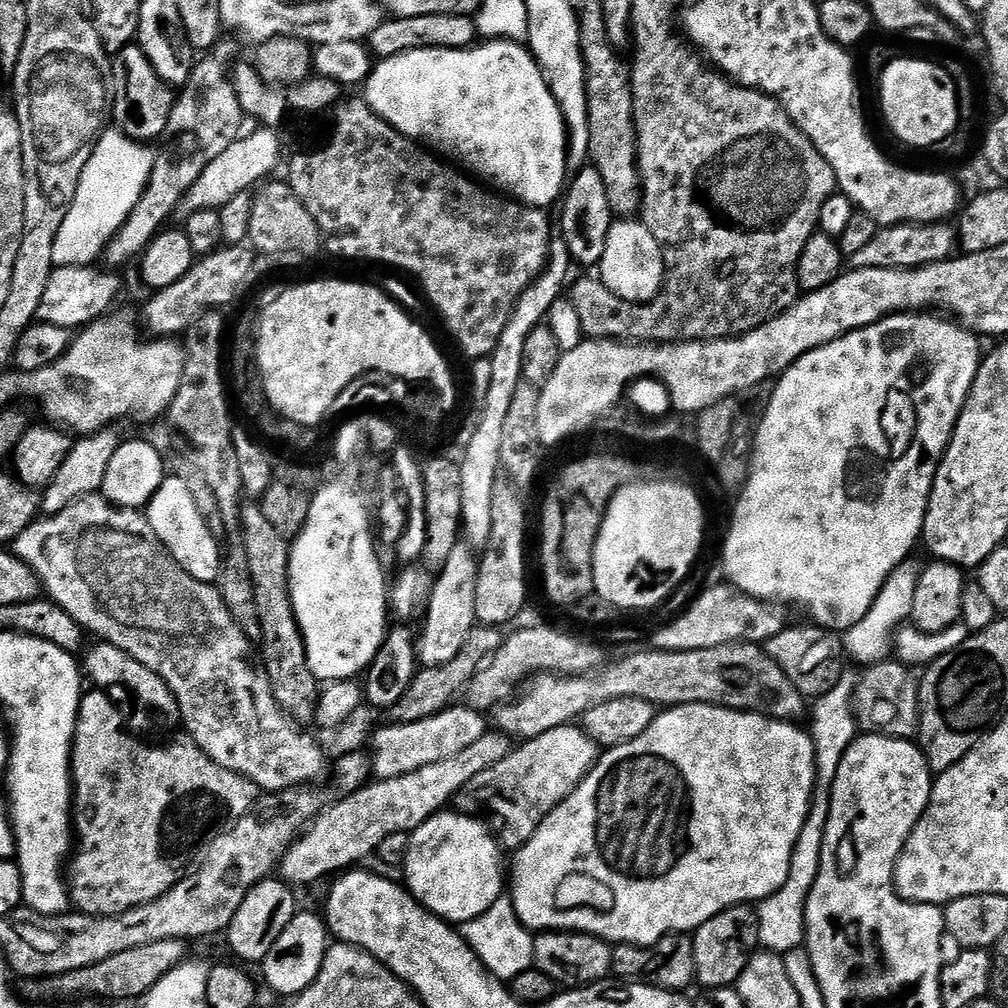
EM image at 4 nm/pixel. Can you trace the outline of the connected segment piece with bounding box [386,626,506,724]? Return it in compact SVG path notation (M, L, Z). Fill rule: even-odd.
M477 626L472 629L470 638L458 658L454 662L448 662L446 666L434 666L433 668L421 667L408 693L401 701L396 702L392 708L387 709L387 719L393 724L409 724L410 722L422 722L426 718L434 718L442 714L447 708L453 707L456 700L465 695L470 683L470 674L475 673L496 651L503 647L506 636L499 627Z

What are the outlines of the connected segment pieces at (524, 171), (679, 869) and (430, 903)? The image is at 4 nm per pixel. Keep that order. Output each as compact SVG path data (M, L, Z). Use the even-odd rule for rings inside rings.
M489 39L471 48L410 50L406 54L380 60L373 67L362 91L369 106L403 136L428 146L437 144L452 152L451 159L457 165L511 199L548 210L556 199L559 201L565 195L570 180L570 143L564 111L536 63L536 57L523 43Z
M677 704L668 706L657 715L655 722L646 730L646 734L642 734L638 738L634 738L629 744L619 744L617 748L609 748L599 757L595 768L589 772L571 795L567 796L555 810L550 813L545 820L540 823L540 829L532 836L532 839L523 845L524 848L516 856L516 865L510 868L510 895L512 905L516 908L521 922L528 927L533 933L543 934L546 932L585 932L591 936L596 936L600 940L607 940L613 945L617 944L656 944L659 940L663 940L666 936L673 934L692 934L697 928L701 928L706 922L710 922L710 918L714 918L720 912L725 912L727 908L747 905L748 900L759 902L772 896L786 882L790 874L792 866L792 855L798 846L798 840L802 834L802 830L808 821L808 814L812 810L812 801L816 791L816 781L818 779L818 771L816 768L816 741L807 731L800 729L801 725L796 722L786 720L773 720L766 716L761 716L758 712L739 712L733 708L719 708L713 704Z
M441 810L431 816L422 826L418 826L412 836L410 854L404 859L402 871L408 875L406 887L429 912L439 916L441 920L463 926L468 921L478 918L494 902L499 900L506 888L506 864L500 853L500 844L496 836L486 825L472 814L459 810Z

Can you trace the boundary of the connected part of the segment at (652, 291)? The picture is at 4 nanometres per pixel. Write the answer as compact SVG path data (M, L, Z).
M636 218L615 221L606 240L606 254L598 265L599 279L604 281L609 293L620 296L630 304L647 304L660 295L666 276L666 252L656 233Z

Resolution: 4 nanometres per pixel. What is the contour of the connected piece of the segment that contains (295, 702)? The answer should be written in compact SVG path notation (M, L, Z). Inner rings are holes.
M252 502L242 512L244 520L244 540L248 546L248 564L253 576L256 594L255 605L260 608L262 622L266 626L264 656L268 659L266 675L272 682L272 692L276 703L301 725L308 726L316 720L320 706L322 681L311 672L307 660L307 646L292 608L292 592L289 588L289 568L291 554L290 540L276 529L274 522L259 503Z

